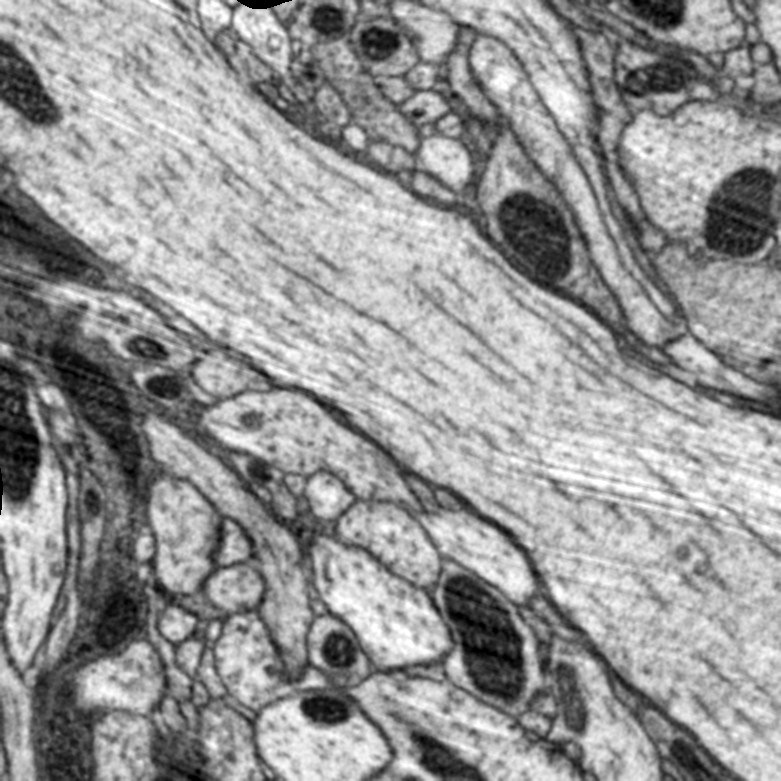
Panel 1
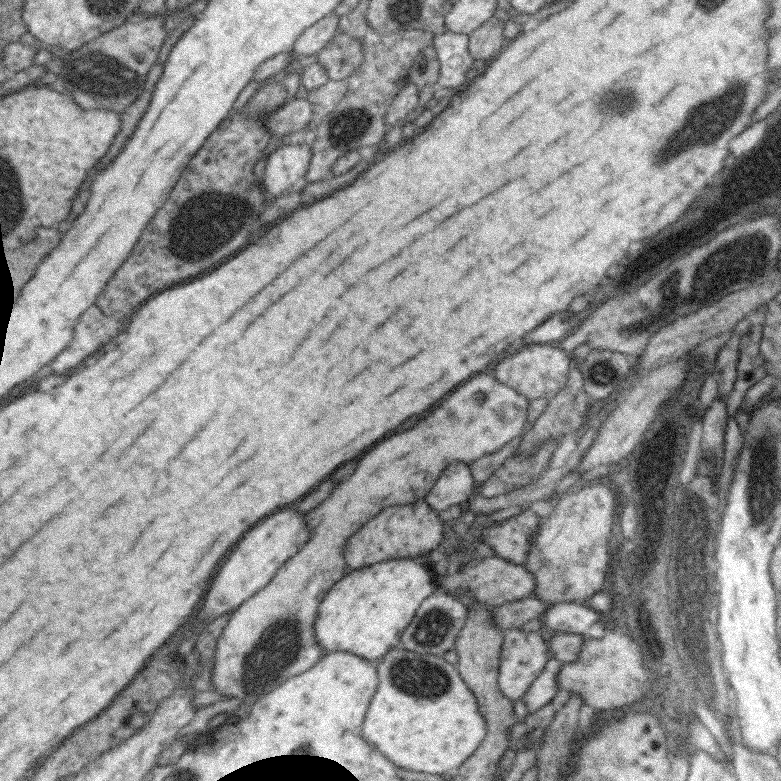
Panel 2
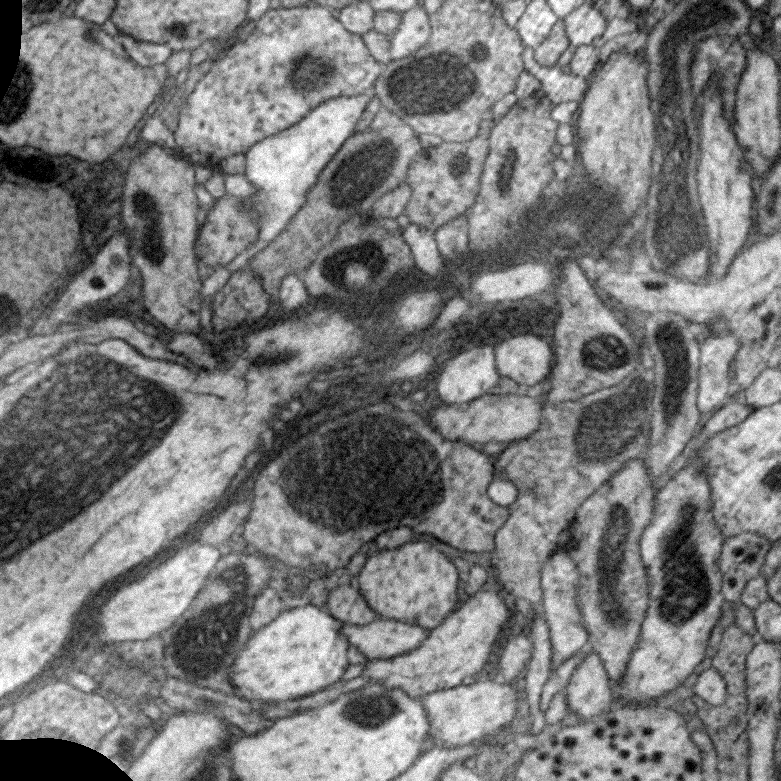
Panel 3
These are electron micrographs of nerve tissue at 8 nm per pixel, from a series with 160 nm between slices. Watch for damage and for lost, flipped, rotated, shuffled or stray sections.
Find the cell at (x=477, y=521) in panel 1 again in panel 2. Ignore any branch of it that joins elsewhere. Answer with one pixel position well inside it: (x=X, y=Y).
(x=256, y=560)

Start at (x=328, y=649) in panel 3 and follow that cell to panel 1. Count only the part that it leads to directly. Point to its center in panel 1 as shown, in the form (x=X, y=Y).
(x=398, y=625)

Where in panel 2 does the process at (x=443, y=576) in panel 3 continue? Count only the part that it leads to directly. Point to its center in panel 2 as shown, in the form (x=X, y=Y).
(x=410, y=531)

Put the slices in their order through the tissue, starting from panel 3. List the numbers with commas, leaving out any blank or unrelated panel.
3, 2, 1

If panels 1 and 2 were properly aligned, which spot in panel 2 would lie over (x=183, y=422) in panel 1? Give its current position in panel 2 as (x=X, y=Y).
(x=588, y=413)

